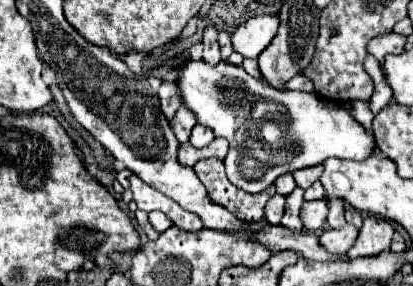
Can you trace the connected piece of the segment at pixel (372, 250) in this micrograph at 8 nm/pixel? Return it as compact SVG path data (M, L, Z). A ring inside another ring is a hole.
M368 216L364 218L364 224L360 228L360 234L354 242L354 246L348 250L350 258L360 258L360 256L376 256L384 250L390 248L394 228L390 226L388 220L380 216Z

